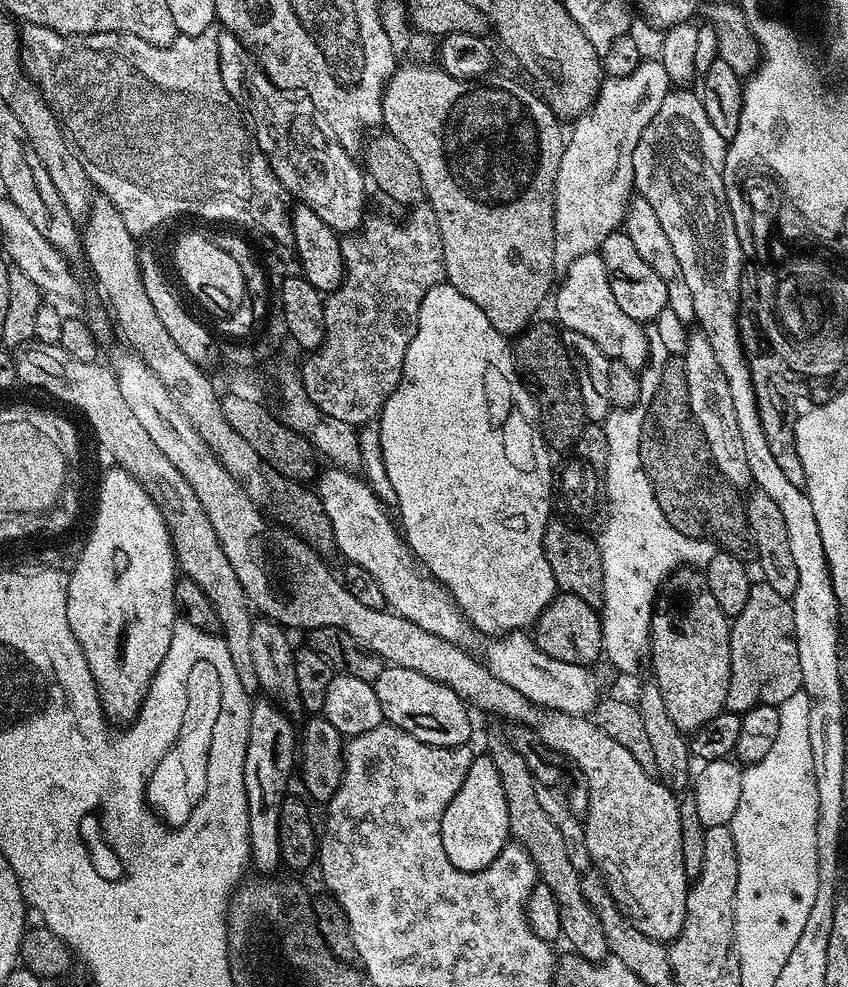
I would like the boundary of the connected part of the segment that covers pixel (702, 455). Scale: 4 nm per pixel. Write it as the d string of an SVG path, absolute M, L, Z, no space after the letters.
M668 358L664 361L658 392L654 394L653 401L645 412L640 448L642 466L653 486L654 497L661 506L662 514L668 516L671 526L681 528L696 537L713 540L721 549L731 552L733 556L748 558L748 555L750 557L753 555L752 532L748 528L748 519L744 513L745 501L738 489L724 477L722 470L718 470L710 454L710 446L702 430L696 425L695 418L692 417L683 359Z

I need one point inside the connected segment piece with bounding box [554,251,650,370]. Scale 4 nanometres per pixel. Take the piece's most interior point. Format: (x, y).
(584, 303)

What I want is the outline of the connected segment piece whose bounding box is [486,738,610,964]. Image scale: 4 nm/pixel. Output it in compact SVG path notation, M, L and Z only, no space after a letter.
M504 738L490 741L486 752L491 756L494 766L498 766L498 778L502 778L502 794L506 794L506 814L511 839L521 844L526 854L530 854L539 883L550 886L558 902L558 918L562 918L561 937L565 941L568 939L575 955L595 964L607 960L610 953L606 930L602 930L598 914L582 894L582 874L574 870L569 856L566 855L566 842L562 842L558 826L550 822L550 814L546 814L546 810L542 810L542 802L538 802L538 785L526 758L518 754L518 750L514 750L514 746Z

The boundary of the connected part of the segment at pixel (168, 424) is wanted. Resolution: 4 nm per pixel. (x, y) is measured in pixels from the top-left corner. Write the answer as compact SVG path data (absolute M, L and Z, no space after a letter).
M131 350L123 351L118 358L110 362L113 372L116 373L122 398L126 398L134 418L138 418L138 423L146 429L146 434L150 434L150 439L158 446L158 450L162 450L162 454L166 454L166 458L170 458L170 462L178 466L182 478L186 478L194 494L198 494L198 502L202 502L202 510L206 510L206 518L210 518L210 526L214 526L214 534L218 534L218 542L222 542L222 550L226 550L226 558L230 566L234 566L234 574L238 574L238 582L242 582L242 590L248 596L251 607L261 617L273 620L288 630L346 630L346 634L350 634L354 642L383 658L385 665L418 670L418 674L426 674L426 678L454 690L454 694L458 694L460 699L473 709L497 712L498 715L505 716L508 722L528 725L538 738L542 738L546 746L560 752L565 760L578 765L588 779L590 806L587 814L582 817L586 850L590 850L595 871L603 876L605 884L608 885L608 893L616 899L616 907L634 927L646 934L646 938L661 942L675 940L686 922L686 898L690 887L690 877L682 866L682 826L677 793L671 792L656 776L646 774L646 770L642 770L642 766L634 762L630 750L618 746L618 742L614 742L610 734L606 734L596 725L595 719L588 716L565 716L532 704L526 697L518 695L510 686L506 686L506 682L499 680L479 659L476 661L474 657L463 652L463 647L438 638L438 634L430 634L430 630L422 630L422 626L402 618L394 611L362 606L362 602L358 602L358 598L350 594L348 585L328 569L328 564L324 561L327 559L322 558L321 553L311 548L296 533L289 532L287 528L269 520L263 511L256 507L240 481L230 475L226 466L222 466L222 462L214 454L214 450L206 446L198 430L194 430L190 418L182 414L181 401L168 393L165 384L146 366L145 360Z

